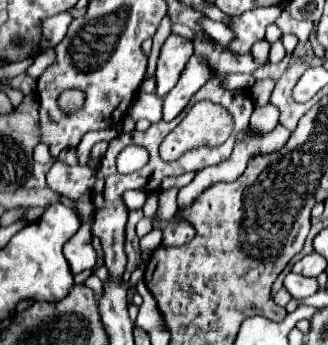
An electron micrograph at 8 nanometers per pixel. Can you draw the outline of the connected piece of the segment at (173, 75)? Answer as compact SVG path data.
M168 36L162 44L158 68L156 68L156 94L164 98L180 80L180 74L192 56L192 40L184 40L182 36Z

